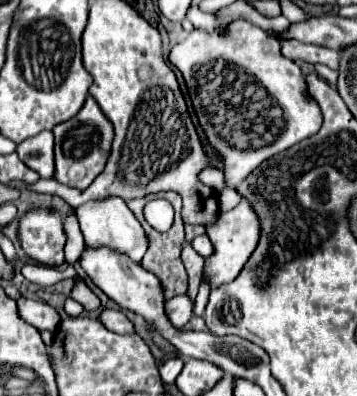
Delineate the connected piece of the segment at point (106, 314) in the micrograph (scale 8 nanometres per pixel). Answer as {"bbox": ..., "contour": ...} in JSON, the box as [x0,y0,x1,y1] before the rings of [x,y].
{"bbox":[99,310,135,334],"contour":[[[103,310],[99,318],[115,334],[131,334],[131,332],[135,332],[133,322],[123,312],[119,312],[119,310]]]}

